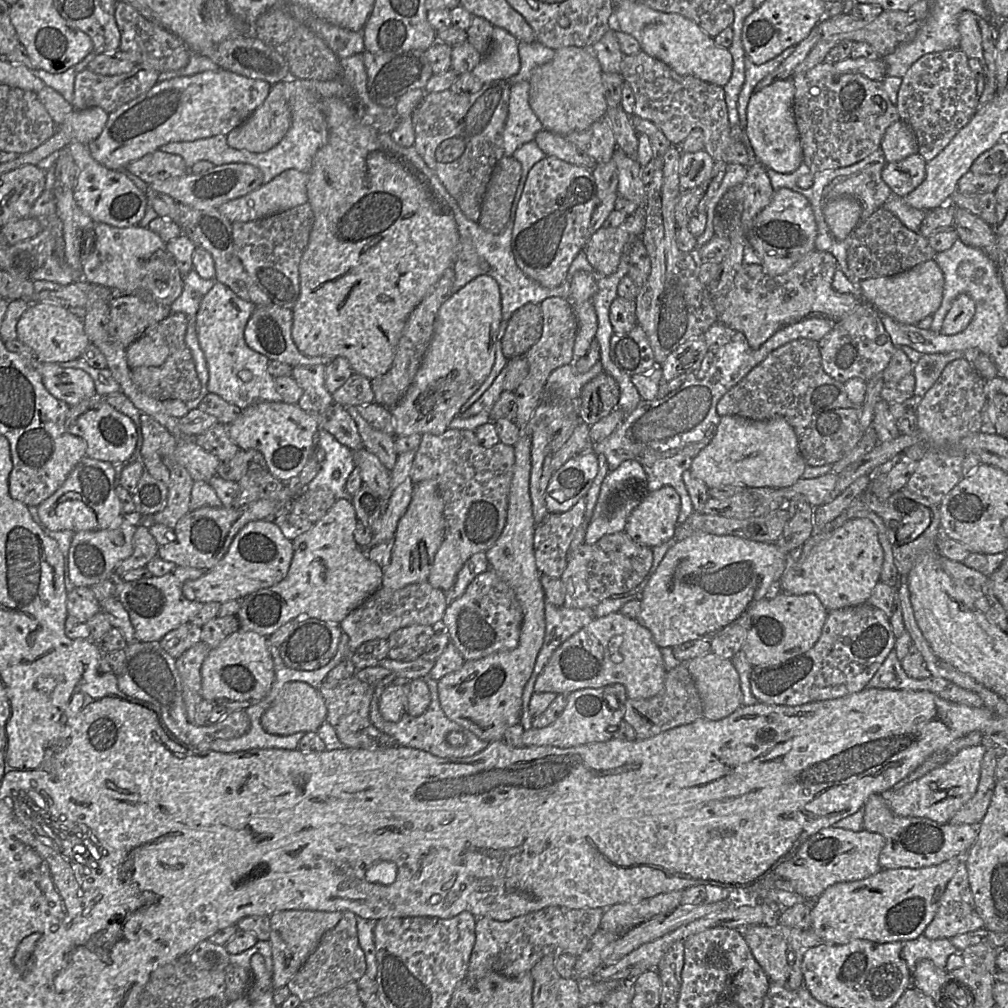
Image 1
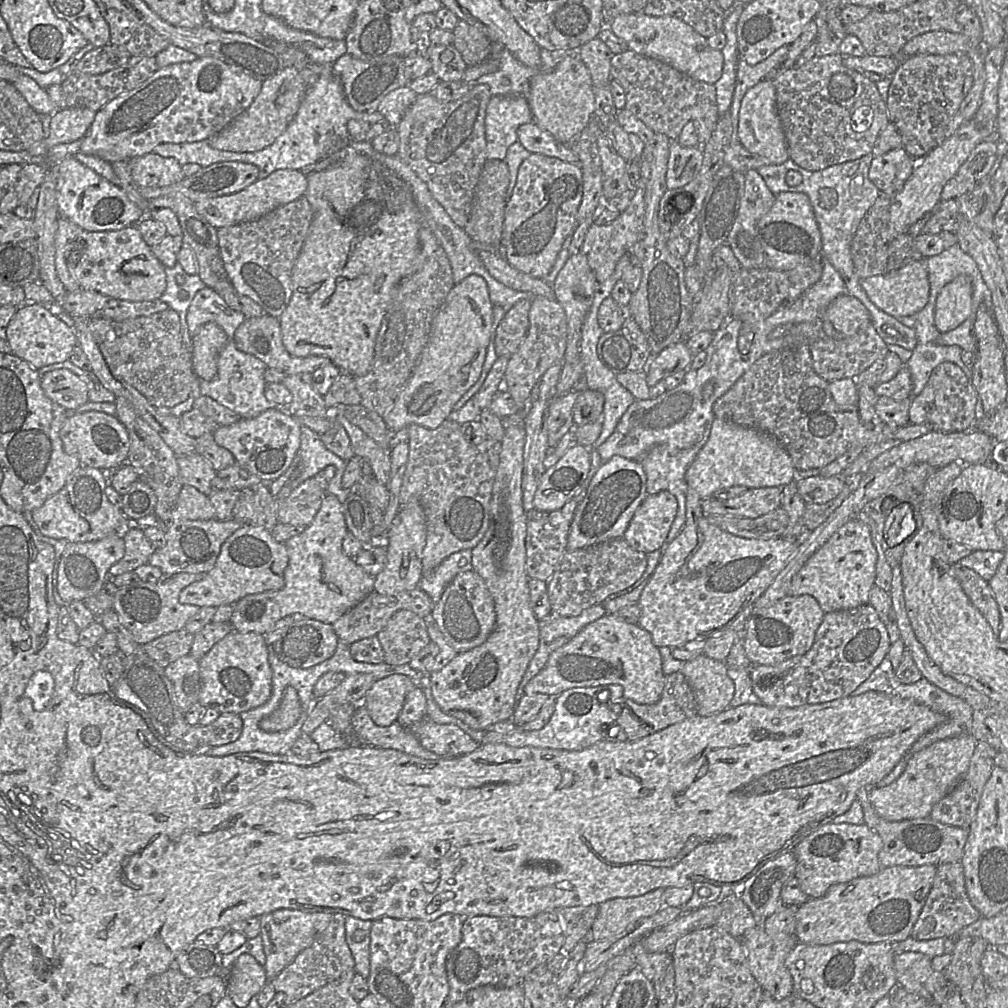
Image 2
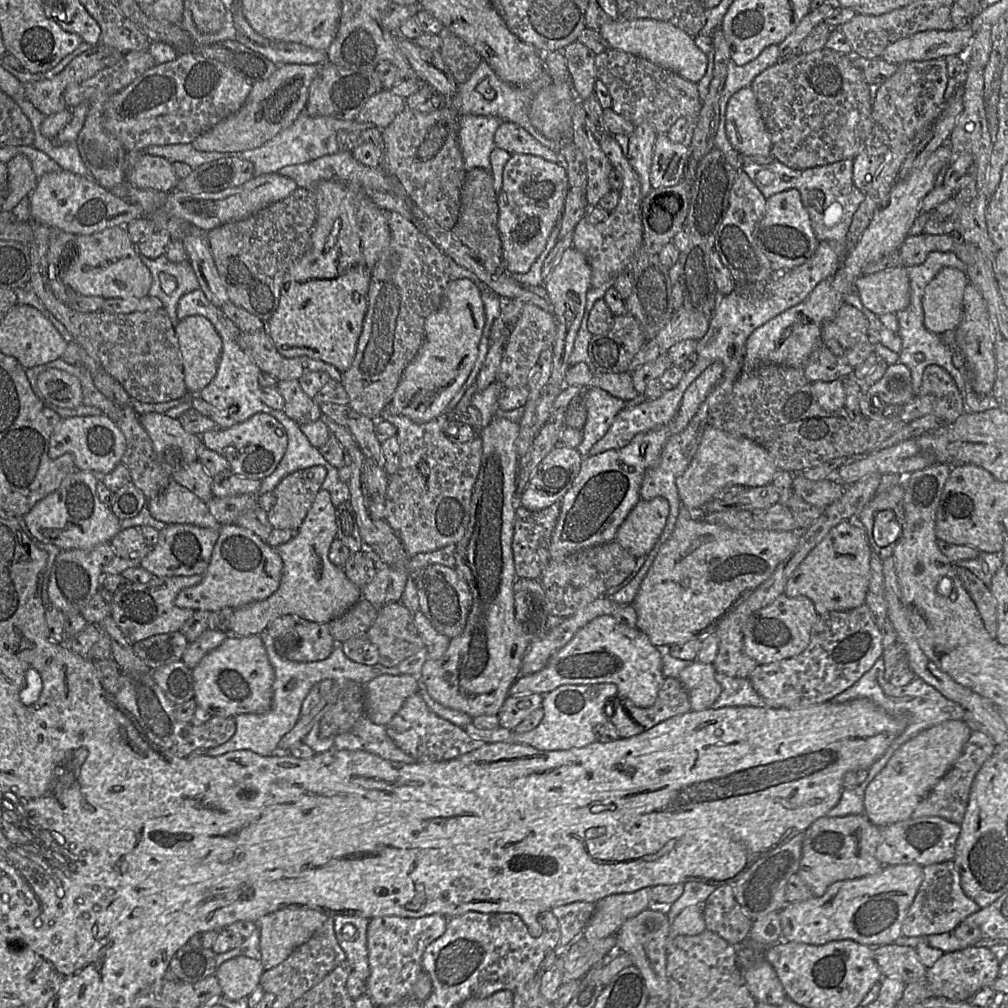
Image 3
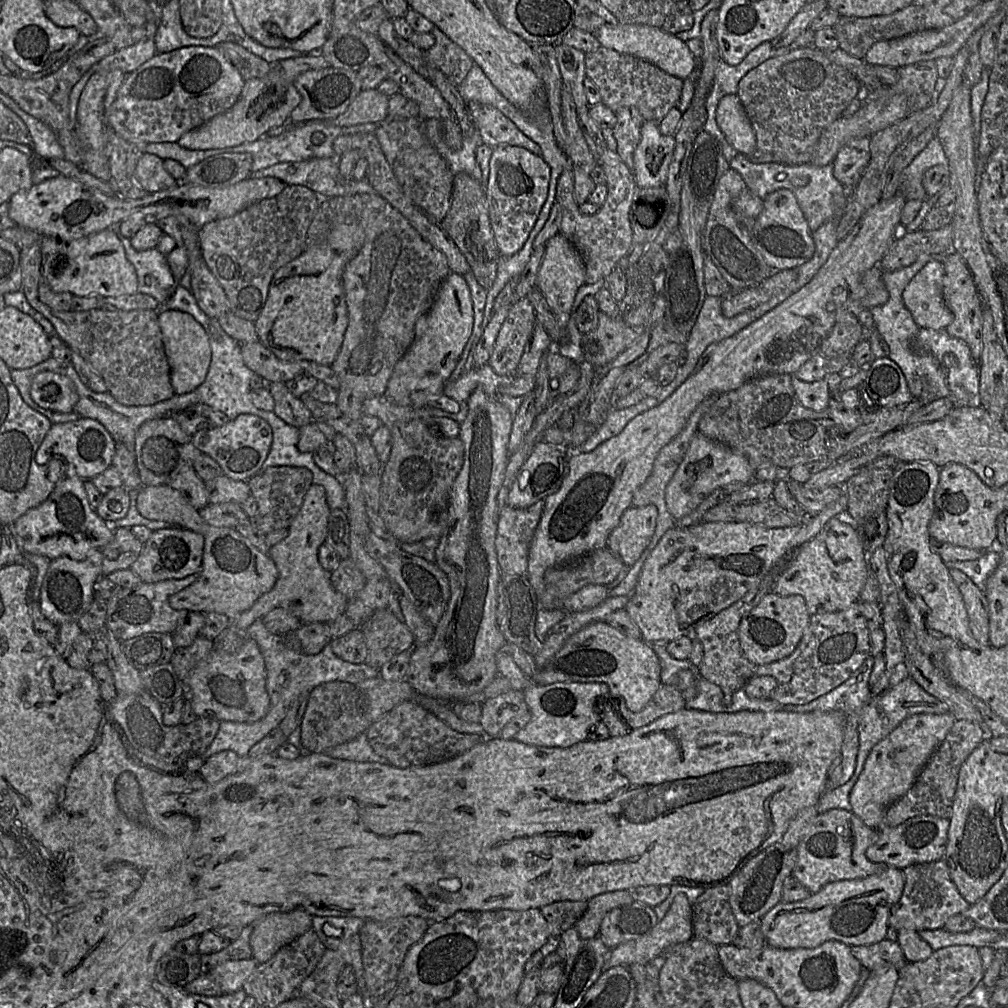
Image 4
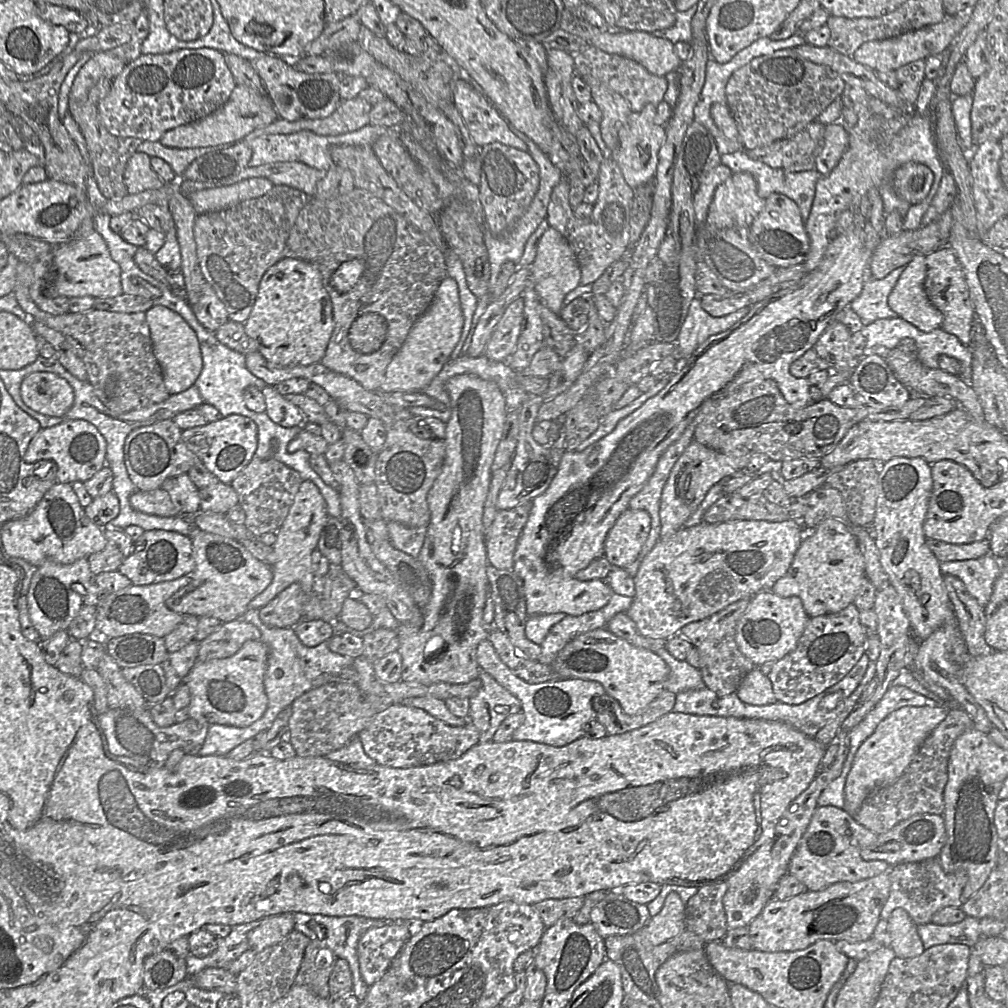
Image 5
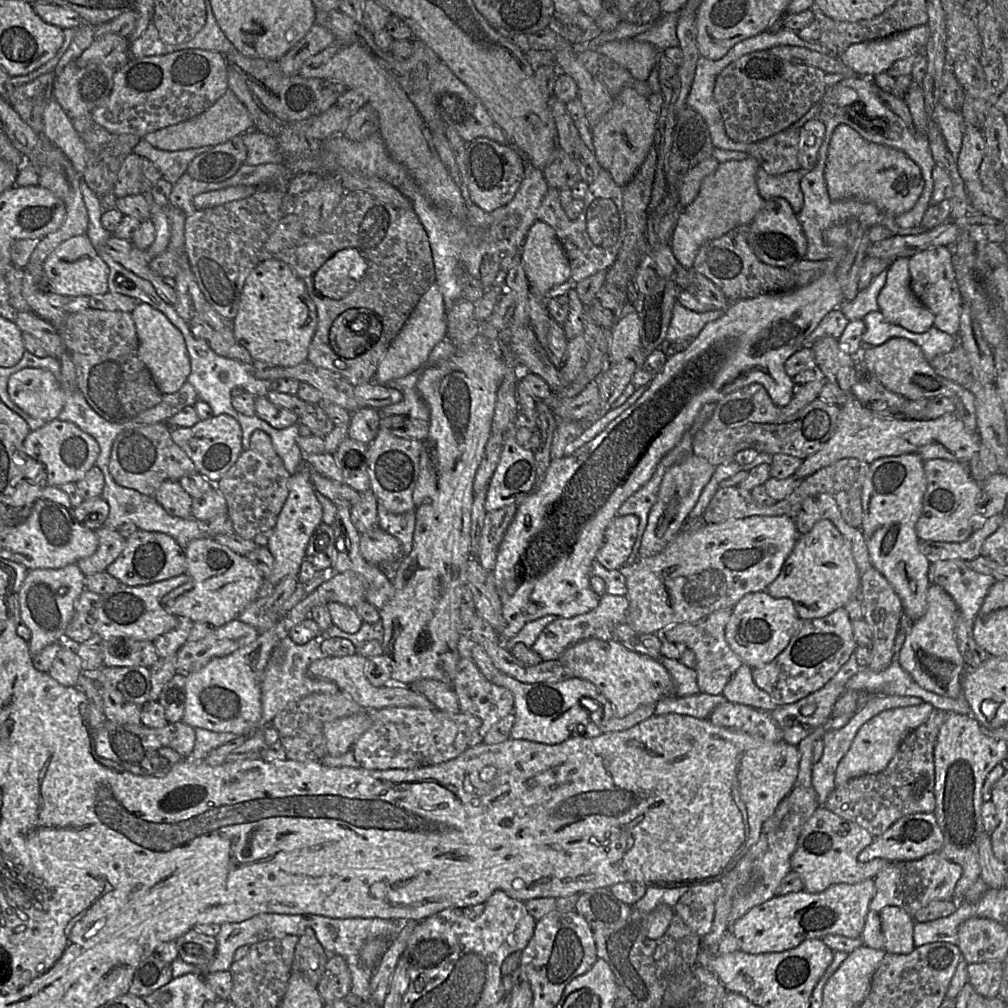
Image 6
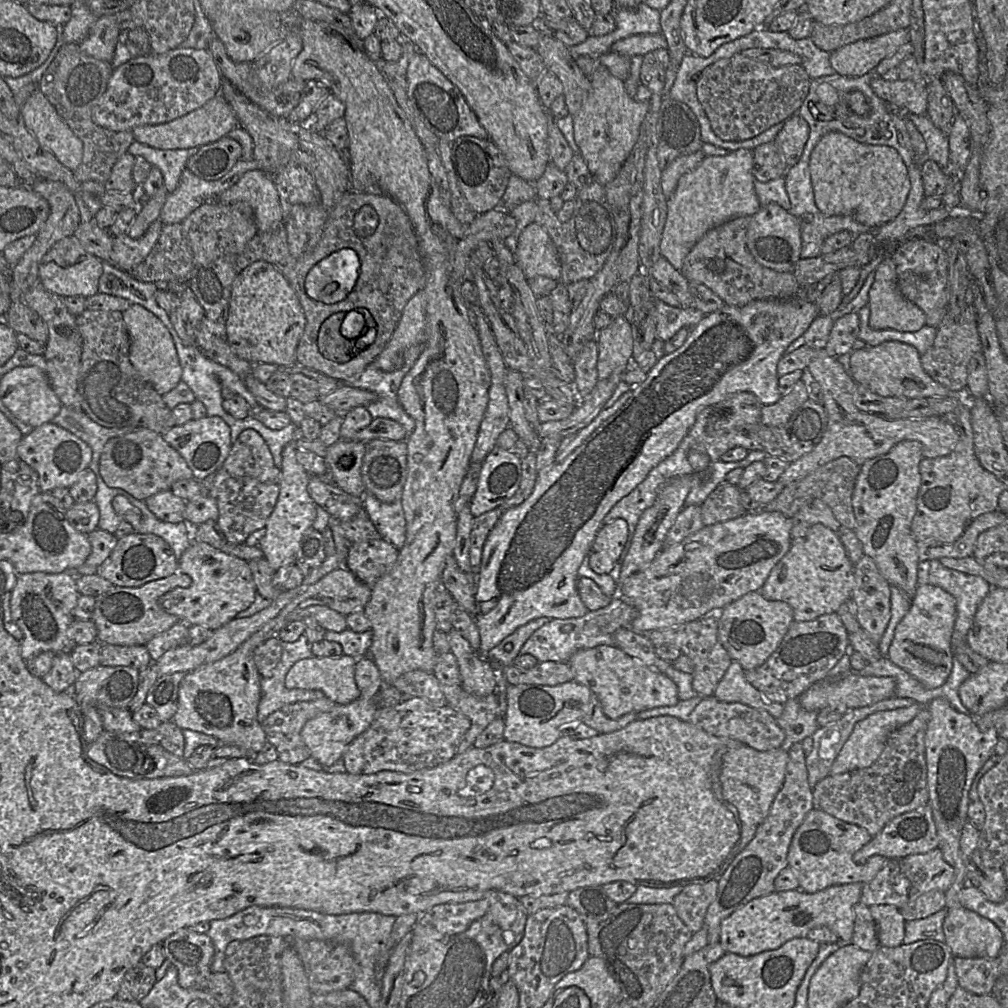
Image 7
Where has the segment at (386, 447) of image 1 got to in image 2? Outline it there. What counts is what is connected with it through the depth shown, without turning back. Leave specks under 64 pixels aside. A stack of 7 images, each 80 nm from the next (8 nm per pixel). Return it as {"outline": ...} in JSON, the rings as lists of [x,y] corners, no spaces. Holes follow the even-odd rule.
{"outline":[[[337,415],[336,421],[344,426],[350,438],[354,456],[361,458],[369,465],[378,482],[388,484],[391,473],[390,448],[380,446],[342,415]]]}

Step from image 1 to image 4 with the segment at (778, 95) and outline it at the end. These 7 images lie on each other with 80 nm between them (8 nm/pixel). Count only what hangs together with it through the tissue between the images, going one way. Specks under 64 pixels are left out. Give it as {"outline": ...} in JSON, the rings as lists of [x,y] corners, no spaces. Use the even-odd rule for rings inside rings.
{"outline":[[[737,94],[726,95],[719,101],[716,122],[738,153],[748,155],[758,149],[755,131]]]}

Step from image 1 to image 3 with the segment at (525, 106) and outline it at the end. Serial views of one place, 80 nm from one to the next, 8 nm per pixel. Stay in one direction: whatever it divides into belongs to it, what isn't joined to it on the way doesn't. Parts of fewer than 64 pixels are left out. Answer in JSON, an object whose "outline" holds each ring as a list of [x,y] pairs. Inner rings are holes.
{"outline":[[[461,115],[458,119],[458,143],[466,171],[490,169],[494,135],[502,121],[496,116]]]}

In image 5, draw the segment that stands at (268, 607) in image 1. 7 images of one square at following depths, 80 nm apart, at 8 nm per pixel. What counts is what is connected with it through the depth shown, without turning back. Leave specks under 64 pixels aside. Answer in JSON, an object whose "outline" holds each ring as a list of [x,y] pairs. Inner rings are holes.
{"outline":[[[303,480],[286,519],[277,530],[277,539],[272,545],[274,553],[273,580],[263,592],[251,600],[248,609],[260,610],[288,586],[299,583],[304,591],[302,620],[321,619],[329,623],[338,620],[337,616],[335,619],[327,621],[321,598],[321,580],[314,575],[311,560],[311,554],[317,547],[328,516],[325,500],[318,487],[309,480]]]}

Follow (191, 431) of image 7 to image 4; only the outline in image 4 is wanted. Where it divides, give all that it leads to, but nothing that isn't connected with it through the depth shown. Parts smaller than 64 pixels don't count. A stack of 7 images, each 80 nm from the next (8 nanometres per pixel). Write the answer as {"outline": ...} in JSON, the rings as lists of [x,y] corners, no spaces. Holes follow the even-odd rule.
{"outline":[[[241,414],[223,426],[210,426],[192,435],[194,446],[213,458],[224,475],[238,481],[248,481],[265,469],[272,441],[271,426],[264,419],[251,414]]]}

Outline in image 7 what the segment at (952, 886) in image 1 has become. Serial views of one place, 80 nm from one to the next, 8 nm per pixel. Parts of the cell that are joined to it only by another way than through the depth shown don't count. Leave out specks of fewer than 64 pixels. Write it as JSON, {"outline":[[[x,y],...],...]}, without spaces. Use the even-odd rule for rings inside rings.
{"outline":[[[938,848],[924,854],[888,859],[876,876],[863,884],[860,904],[868,908],[872,905],[892,905],[902,909],[926,892],[932,890],[946,892],[954,878],[954,868],[944,860]]]}

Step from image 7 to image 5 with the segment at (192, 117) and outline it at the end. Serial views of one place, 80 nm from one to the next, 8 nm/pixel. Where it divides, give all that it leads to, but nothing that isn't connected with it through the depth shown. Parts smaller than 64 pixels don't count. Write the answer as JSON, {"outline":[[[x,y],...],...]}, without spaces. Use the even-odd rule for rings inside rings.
{"outline":[[[237,85],[229,99],[211,114],[199,120],[168,130],[159,142],[170,148],[199,148],[231,144],[245,137],[257,128],[267,126],[277,120],[278,114],[265,92]]]}

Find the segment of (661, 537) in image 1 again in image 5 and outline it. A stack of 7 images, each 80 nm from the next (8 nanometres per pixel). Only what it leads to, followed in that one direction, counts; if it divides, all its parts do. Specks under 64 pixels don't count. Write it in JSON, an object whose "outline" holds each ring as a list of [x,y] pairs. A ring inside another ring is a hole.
{"outline":[[[625,510],[607,533],[603,556],[614,567],[625,569],[638,557],[650,530],[647,511]]]}

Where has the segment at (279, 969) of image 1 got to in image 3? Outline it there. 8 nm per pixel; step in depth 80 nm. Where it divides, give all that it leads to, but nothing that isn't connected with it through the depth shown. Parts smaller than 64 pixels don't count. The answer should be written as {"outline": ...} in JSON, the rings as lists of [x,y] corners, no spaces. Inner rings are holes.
{"outline":[[[281,909],[259,919],[259,945],[264,970],[271,969],[286,960],[300,945],[310,939],[313,933],[328,919],[329,915],[313,909]]]}

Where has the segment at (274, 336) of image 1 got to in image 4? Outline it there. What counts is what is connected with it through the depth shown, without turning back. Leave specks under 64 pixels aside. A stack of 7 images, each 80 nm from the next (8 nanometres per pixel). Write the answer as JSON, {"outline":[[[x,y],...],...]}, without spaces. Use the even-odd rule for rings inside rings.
{"outline":[[[259,340],[242,345],[242,356],[249,369],[272,383],[285,383],[298,375],[309,374],[336,390],[340,387],[339,378],[330,366],[308,360],[281,360]]]}

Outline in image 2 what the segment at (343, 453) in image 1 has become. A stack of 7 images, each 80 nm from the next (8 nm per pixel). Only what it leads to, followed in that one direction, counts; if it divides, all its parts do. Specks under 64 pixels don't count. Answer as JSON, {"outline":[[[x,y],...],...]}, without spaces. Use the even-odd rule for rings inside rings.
{"outline":[[[302,426],[300,447],[299,447],[297,455],[295,456],[293,462],[291,463],[290,467],[288,468],[288,470],[283,475],[281,475],[280,477],[278,477],[277,479],[273,480],[273,481],[262,481],[262,482],[268,482],[268,486],[269,486],[269,490],[270,490],[271,494],[274,496],[274,498],[277,501],[282,501],[286,497],[288,497],[290,495],[290,493],[296,487],[298,487],[303,481],[315,476],[318,472],[320,472],[321,470],[323,470],[327,467],[332,467],[333,471],[334,471],[334,475],[328,482],[327,492],[329,494],[335,495],[338,498],[338,500],[341,503],[343,503],[349,497],[349,495],[351,493],[351,489],[347,489],[342,486],[342,477],[343,477],[343,473],[347,466],[347,461],[348,460],[342,459],[342,458],[338,457],[336,454],[329,451],[325,447],[323,441],[321,440],[321,437],[317,433],[313,432],[312,430],[310,430],[307,427]]]}

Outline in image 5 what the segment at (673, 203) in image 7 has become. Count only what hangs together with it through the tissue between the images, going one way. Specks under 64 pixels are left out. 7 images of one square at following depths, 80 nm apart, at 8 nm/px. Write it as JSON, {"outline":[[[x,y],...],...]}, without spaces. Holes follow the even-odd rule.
{"outline":[[[736,172],[716,188],[708,209],[706,223],[718,228],[750,227],[765,204],[766,200],[758,195],[755,178],[747,172]]]}

